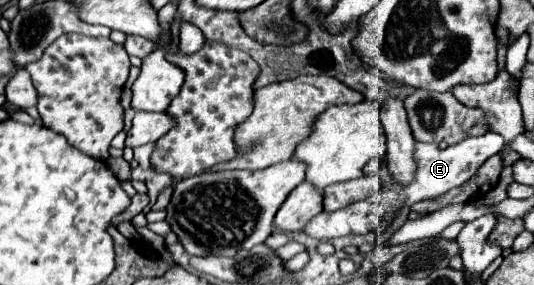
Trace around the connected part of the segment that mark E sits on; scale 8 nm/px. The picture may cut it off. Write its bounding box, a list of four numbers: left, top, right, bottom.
[304,133,506,239]

